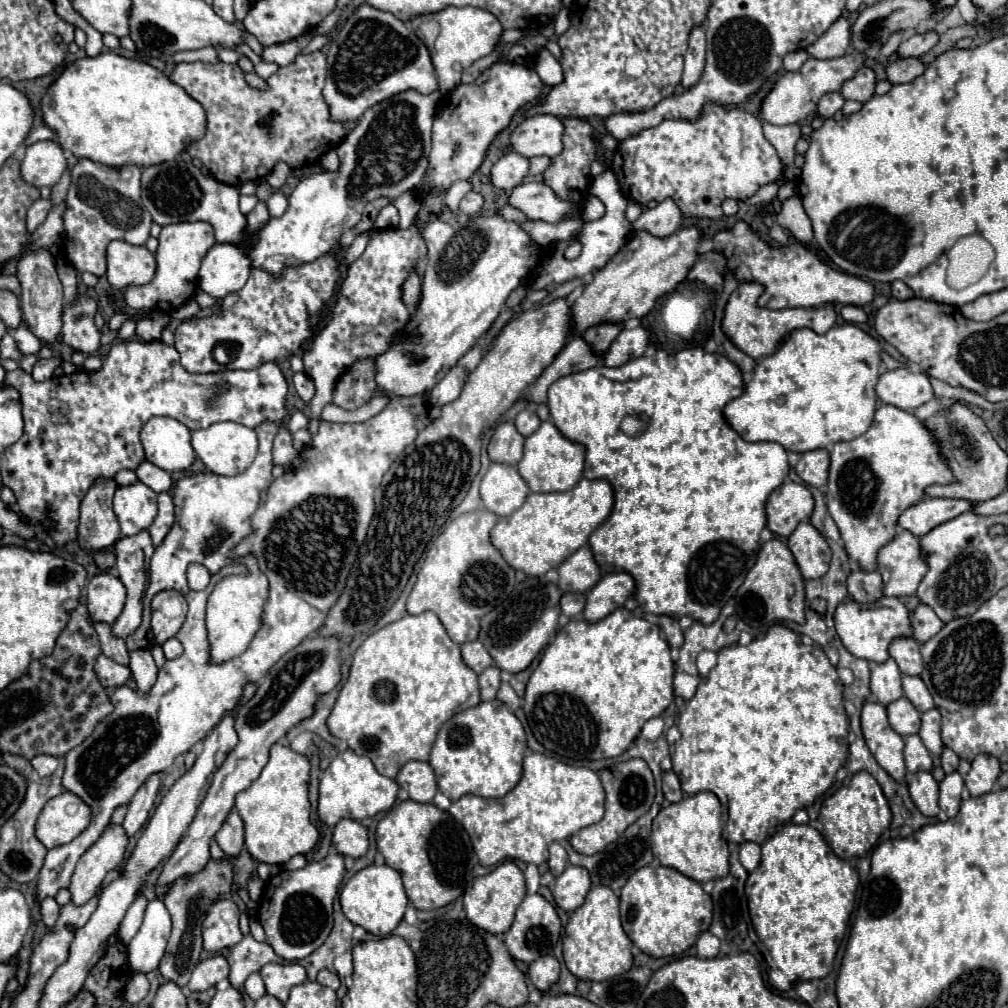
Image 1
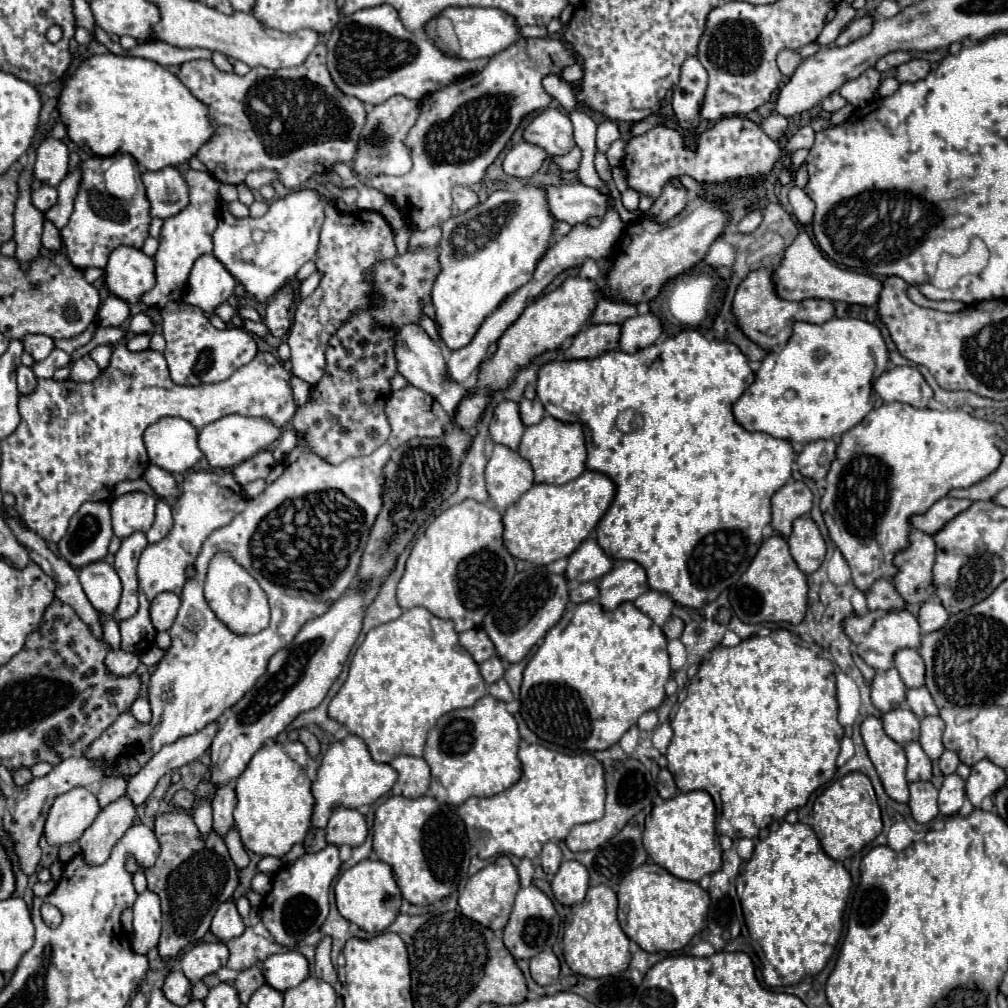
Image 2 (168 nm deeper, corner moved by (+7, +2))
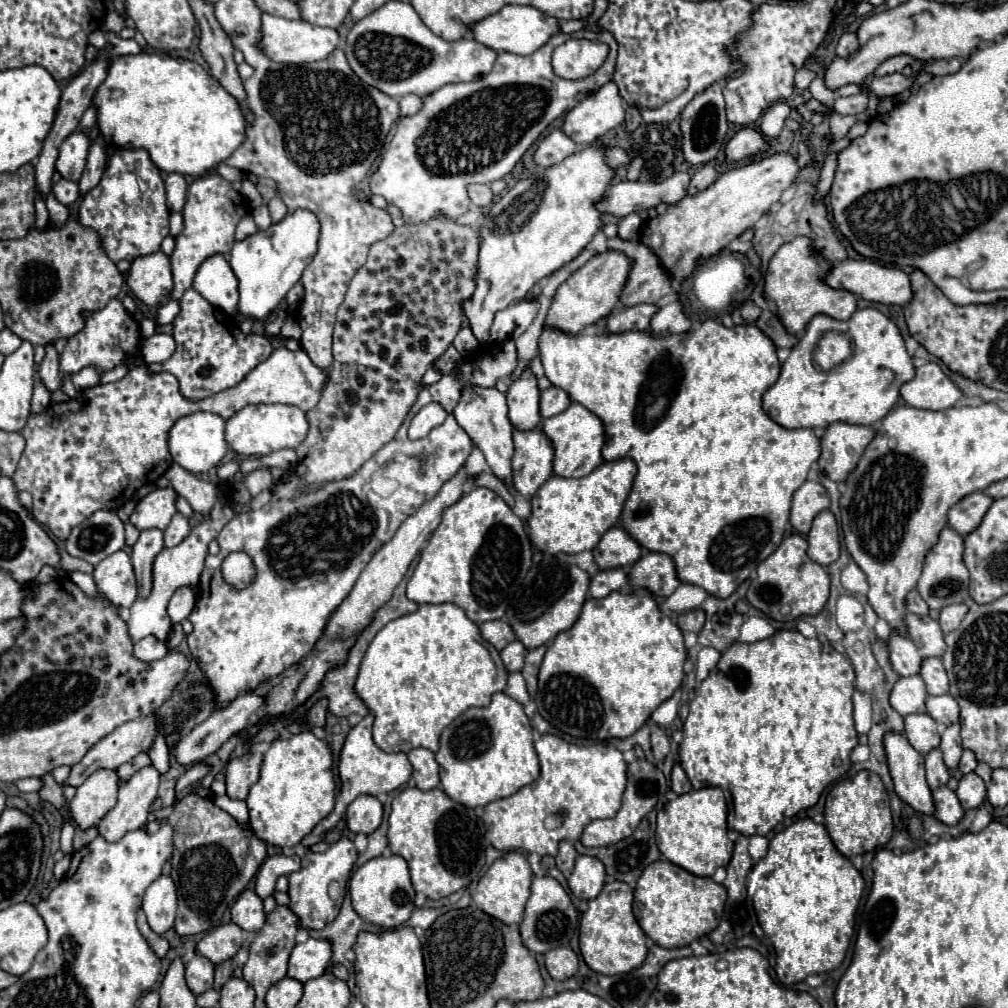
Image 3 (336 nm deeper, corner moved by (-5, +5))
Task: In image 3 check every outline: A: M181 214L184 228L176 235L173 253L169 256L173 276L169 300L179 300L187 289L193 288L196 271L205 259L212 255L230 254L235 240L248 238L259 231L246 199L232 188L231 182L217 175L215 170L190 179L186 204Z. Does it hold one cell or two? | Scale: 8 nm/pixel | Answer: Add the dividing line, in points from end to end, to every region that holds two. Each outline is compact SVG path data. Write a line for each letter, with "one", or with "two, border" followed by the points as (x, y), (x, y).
A: two, border (249, 210), (236, 223), (235, 239)

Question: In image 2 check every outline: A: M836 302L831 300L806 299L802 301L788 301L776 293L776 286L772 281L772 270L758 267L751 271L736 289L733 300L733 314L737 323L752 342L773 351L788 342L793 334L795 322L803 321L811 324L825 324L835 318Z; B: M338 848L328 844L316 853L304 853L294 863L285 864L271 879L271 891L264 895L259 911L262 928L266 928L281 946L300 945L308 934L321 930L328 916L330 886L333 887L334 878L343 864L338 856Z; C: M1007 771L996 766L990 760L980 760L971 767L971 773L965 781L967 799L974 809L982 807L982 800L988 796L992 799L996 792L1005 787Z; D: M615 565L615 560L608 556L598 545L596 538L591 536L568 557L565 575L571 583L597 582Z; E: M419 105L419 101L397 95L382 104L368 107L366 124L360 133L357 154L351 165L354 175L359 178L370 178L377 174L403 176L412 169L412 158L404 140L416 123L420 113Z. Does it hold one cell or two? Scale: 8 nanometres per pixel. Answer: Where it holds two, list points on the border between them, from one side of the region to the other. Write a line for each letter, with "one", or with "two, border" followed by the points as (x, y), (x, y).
A: one
B: one
C: one
D: one
E: one

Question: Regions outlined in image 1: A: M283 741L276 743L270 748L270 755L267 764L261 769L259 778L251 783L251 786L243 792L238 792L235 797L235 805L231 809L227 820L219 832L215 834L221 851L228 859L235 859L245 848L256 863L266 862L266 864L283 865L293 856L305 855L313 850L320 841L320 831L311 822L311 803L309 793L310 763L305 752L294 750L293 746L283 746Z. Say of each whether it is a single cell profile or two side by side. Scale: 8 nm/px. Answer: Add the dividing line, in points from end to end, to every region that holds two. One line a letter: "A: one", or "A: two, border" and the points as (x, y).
A: two, border (234, 807), (242, 820), (244, 847)

